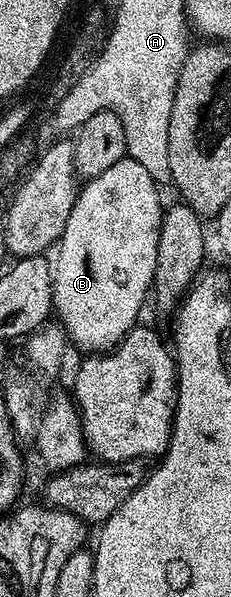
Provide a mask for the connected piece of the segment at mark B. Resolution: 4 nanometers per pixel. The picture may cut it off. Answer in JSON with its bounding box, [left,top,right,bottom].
[52,157,162,353]

